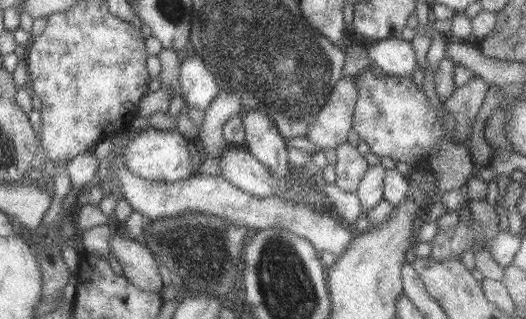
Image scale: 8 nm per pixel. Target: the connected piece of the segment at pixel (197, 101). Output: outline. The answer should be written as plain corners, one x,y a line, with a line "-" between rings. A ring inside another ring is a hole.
195,55
181,60
177,80
179,96
187,107
204,111
219,91
213,75

